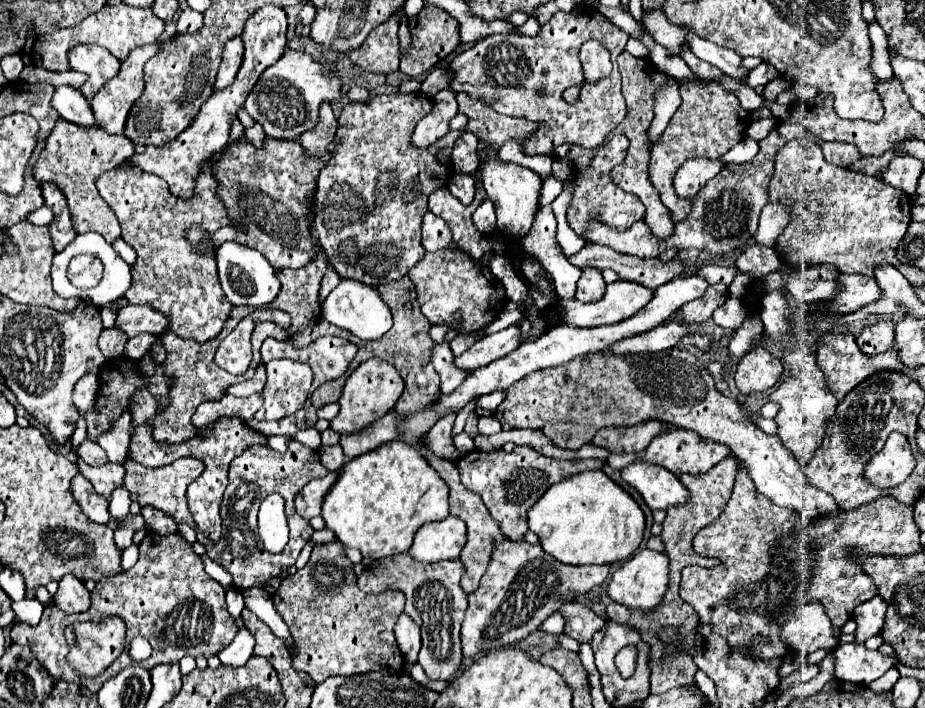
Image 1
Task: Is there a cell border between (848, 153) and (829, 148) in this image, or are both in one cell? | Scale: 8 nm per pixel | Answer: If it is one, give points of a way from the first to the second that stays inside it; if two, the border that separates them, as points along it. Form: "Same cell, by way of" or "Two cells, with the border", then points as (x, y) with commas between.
Same cell, by way of (839, 150)

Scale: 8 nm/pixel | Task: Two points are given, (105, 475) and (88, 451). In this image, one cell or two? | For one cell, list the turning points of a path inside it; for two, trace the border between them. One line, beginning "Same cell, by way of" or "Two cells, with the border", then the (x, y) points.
Two cells, with the border (76, 456), (80, 457), (90, 466), (100, 467), (109, 463)

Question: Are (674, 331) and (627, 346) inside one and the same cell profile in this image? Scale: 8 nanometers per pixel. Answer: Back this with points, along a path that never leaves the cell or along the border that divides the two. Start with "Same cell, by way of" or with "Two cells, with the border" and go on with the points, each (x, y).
Same cell, by way of (651, 342)

